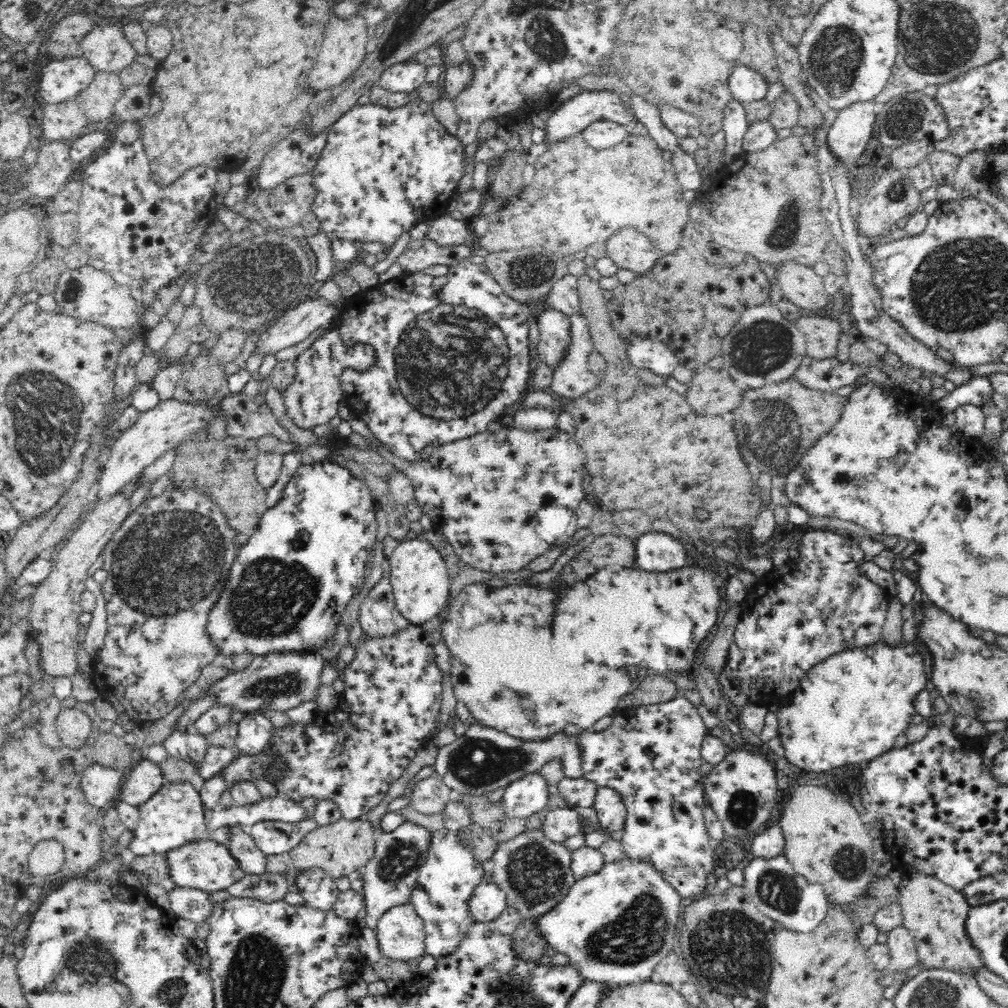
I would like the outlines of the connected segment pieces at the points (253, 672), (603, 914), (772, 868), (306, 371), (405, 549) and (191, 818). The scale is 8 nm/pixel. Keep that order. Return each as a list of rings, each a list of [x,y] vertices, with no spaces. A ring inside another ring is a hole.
[[[266,652],[255,655],[251,665],[216,682],[209,692],[217,696],[219,704],[229,704],[240,712],[258,712],[266,704],[274,710],[286,713],[308,700],[316,700],[316,688],[320,686],[320,672],[326,665],[320,652]]]
[[[626,856],[605,863],[595,874],[578,879],[562,901],[538,919],[538,930],[555,952],[569,956],[569,962],[575,964],[586,981],[634,985],[649,980],[656,965],[673,951],[682,906],[682,898],[675,888],[666,883],[662,873],[656,871],[652,864]]]
[[[748,855],[742,870],[745,879],[743,887],[750,892],[753,904],[777,925],[801,935],[813,932],[826,919],[831,904],[826,899],[824,888],[796,873],[783,855],[768,860]]]
[[[337,326],[326,329],[295,360],[297,370],[294,382],[282,393],[286,415],[302,429],[312,430],[317,425],[330,423],[338,415],[343,390],[338,386],[344,368],[364,370],[374,362],[374,349],[370,345],[347,346]]]
[[[407,538],[397,545],[389,558],[389,581],[392,586],[395,610],[410,621],[412,625],[421,625],[438,616],[446,600],[452,596],[450,590],[450,575],[439,550],[432,543],[422,541],[420,538],[408,540]]]
[[[188,781],[160,783],[158,792],[139,807],[139,823],[127,852],[129,857],[168,853],[183,844],[198,841],[206,832],[206,810],[199,792]]]

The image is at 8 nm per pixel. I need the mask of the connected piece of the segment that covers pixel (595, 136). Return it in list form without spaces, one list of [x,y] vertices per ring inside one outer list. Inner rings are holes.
[[[596,120],[580,133],[592,148],[598,151],[608,150],[626,138],[629,127],[622,126],[613,120]]]

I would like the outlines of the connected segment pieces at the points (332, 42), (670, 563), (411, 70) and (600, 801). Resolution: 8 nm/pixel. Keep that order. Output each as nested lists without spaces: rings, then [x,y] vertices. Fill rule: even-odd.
[[[355,13],[347,19],[341,19],[337,15],[332,15],[323,32],[322,44],[320,44],[322,50],[320,50],[320,54],[314,60],[308,84],[312,88],[318,88],[318,90],[324,90],[324,88],[330,88],[330,86],[333,88],[342,84],[361,66],[368,55],[366,51],[368,40],[368,25],[366,19],[360,13]]]
[[[647,532],[635,538],[635,567],[648,572],[666,572],[686,564],[683,542],[662,532]]]
[[[412,59],[388,67],[377,80],[377,84],[392,92],[412,92],[425,82],[426,65]]]
[[[606,787],[597,789],[592,807],[596,809],[601,830],[619,837],[625,825],[626,807],[616,790]]]

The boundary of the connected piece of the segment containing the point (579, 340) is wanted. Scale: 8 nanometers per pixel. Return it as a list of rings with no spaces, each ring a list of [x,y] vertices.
[[[581,312],[569,315],[569,321],[571,343],[563,363],[554,369],[551,384],[552,394],[563,401],[586,395],[601,381],[588,368],[589,355],[595,352],[588,321]]]

